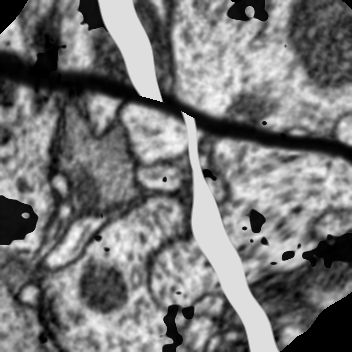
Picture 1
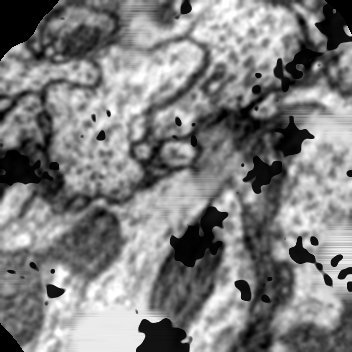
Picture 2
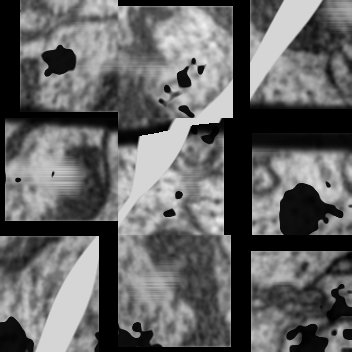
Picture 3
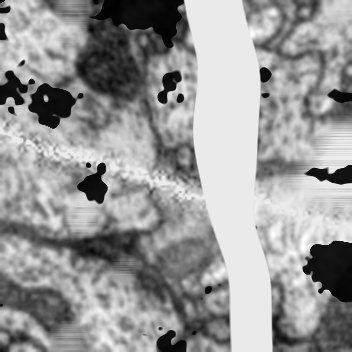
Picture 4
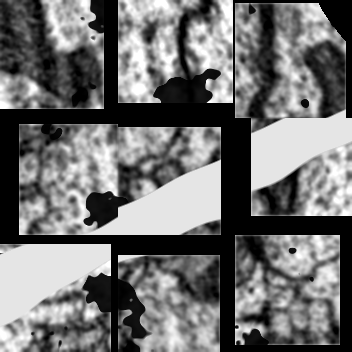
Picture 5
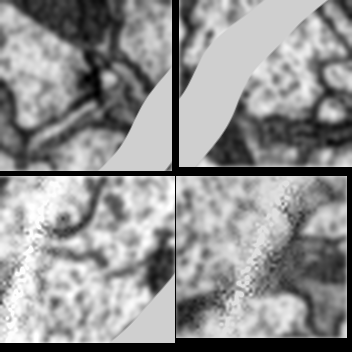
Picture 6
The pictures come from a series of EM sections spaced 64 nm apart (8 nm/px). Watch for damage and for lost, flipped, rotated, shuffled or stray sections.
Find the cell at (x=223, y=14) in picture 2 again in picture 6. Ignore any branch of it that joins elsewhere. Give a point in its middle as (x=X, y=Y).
(x=44, y=72)

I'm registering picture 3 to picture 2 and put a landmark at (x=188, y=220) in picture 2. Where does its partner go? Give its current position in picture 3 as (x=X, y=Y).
(x=113, y=159)

